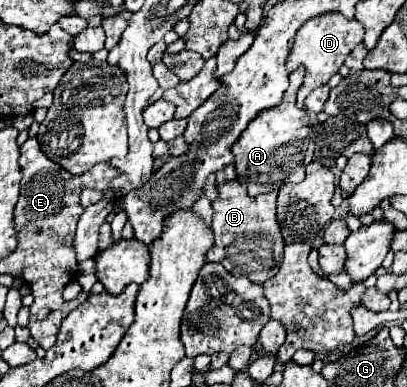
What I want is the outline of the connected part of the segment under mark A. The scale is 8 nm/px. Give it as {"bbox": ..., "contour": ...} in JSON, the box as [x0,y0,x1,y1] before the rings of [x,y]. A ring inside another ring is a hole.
{"bbox":[232,67,316,197],"contour":[[[304,67],[292,71],[290,87],[286,89],[282,103],[258,113],[258,117],[250,121],[246,133],[242,133],[242,137],[238,137],[238,141],[232,147],[238,181],[248,187],[250,197],[280,189],[286,183],[302,181],[304,169],[314,161],[316,145],[314,145],[314,129],[310,123],[312,119],[306,109],[296,107],[296,91],[300,89],[302,79],[304,79]]]}

